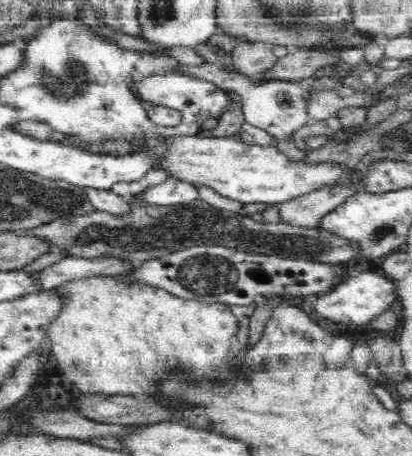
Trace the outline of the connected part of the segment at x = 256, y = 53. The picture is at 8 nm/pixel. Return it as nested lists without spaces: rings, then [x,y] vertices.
[[[240,39],[232,50],[232,64],[242,75],[251,77],[263,74],[279,61],[279,57],[272,51],[273,47],[273,44],[267,42]]]

